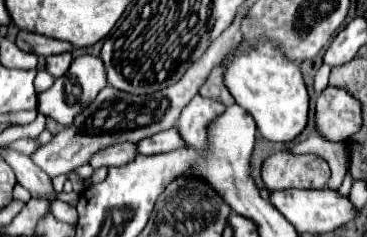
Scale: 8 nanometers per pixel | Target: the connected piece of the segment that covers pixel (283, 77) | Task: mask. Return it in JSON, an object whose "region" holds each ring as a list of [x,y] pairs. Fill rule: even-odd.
{"region":[[[261,41],[255,49],[239,55],[227,65],[225,85],[235,101],[251,113],[257,131],[267,141],[291,143],[299,137],[309,121],[309,95],[297,63],[291,63],[277,47]]]}

